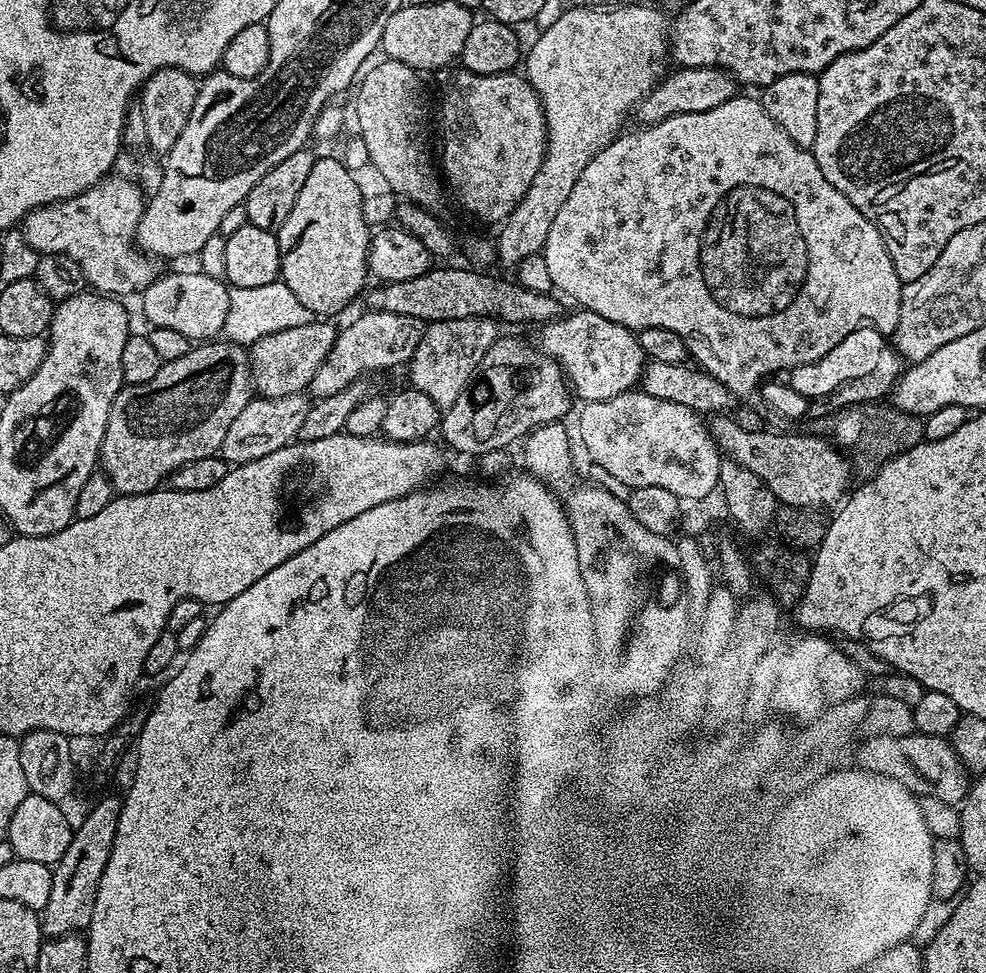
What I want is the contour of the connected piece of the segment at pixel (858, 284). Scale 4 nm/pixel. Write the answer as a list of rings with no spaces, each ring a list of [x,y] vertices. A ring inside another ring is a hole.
[[[737,94],[730,102],[714,106],[714,110],[678,114],[637,129],[637,132],[625,131],[617,135],[594,157],[590,166],[582,170],[578,182],[574,182],[574,190],[570,190],[566,202],[562,202],[558,214],[554,214],[542,255],[552,287],[561,297],[569,296],[580,303],[577,305],[581,309],[602,314],[602,318],[633,330],[674,330],[674,334],[683,338],[689,357],[698,352],[698,357],[710,356],[712,360],[714,354],[720,360],[730,362],[732,358],[744,358],[744,342],[756,342],[756,358],[774,358],[774,362],[786,365],[780,366],[780,374],[787,373],[799,364],[822,358],[865,322],[882,333],[895,333],[902,282],[894,270],[894,262],[890,262],[882,234],[878,234],[871,222],[844,195],[834,190],[830,182],[826,182],[811,151],[797,146],[790,134],[786,134],[786,130],[782,130],[778,122],[770,118],[770,114],[766,114],[759,99],[752,97],[751,100],[744,94]]]

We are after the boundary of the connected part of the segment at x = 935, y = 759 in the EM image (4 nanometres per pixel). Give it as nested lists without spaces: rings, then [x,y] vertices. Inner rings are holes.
[[[868,735],[856,750],[855,765],[870,773],[882,774],[902,783],[915,796],[933,796],[947,804],[960,805],[968,795],[970,780],[966,769],[951,743],[941,736],[922,735]]]

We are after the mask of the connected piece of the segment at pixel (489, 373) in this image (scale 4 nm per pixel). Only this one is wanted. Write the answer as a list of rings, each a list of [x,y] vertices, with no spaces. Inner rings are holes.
[[[501,335],[478,362],[476,374],[466,390],[458,394],[458,402],[443,409],[438,432],[454,451],[484,456],[515,440],[523,441],[544,424],[563,421],[568,412],[568,396],[570,400],[570,385],[555,360],[516,336]]]

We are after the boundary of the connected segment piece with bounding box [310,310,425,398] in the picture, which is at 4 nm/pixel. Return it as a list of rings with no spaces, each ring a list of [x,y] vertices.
[[[364,310],[357,320],[350,321],[345,328],[341,327],[337,331],[334,346],[330,346],[330,354],[326,354],[322,366],[318,366],[318,374],[314,374],[310,385],[311,395],[321,398],[337,394],[356,380],[370,377],[371,372],[376,372],[379,368],[407,365],[414,350],[418,350],[418,342],[424,336],[424,329],[425,325],[421,321],[406,314]]]

